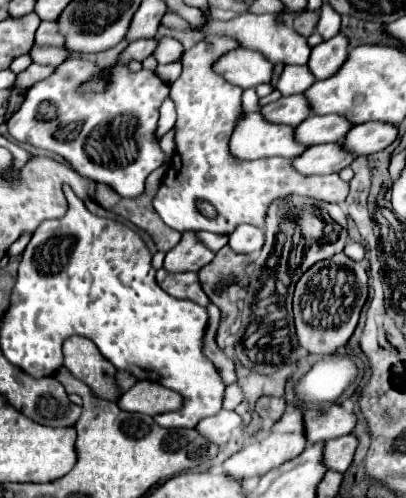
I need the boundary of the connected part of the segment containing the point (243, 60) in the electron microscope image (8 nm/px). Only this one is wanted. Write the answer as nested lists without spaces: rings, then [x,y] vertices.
[[[236,48],[222,54],[212,68],[220,76],[224,76],[230,84],[236,84],[240,88],[252,88],[262,82],[270,82],[274,64],[268,62],[256,50]]]

